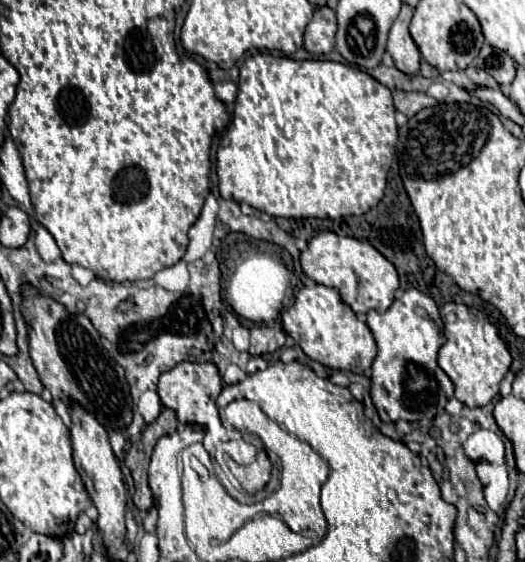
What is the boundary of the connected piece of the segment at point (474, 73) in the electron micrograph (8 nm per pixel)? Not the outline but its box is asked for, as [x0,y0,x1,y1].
[464,66,500,88]

